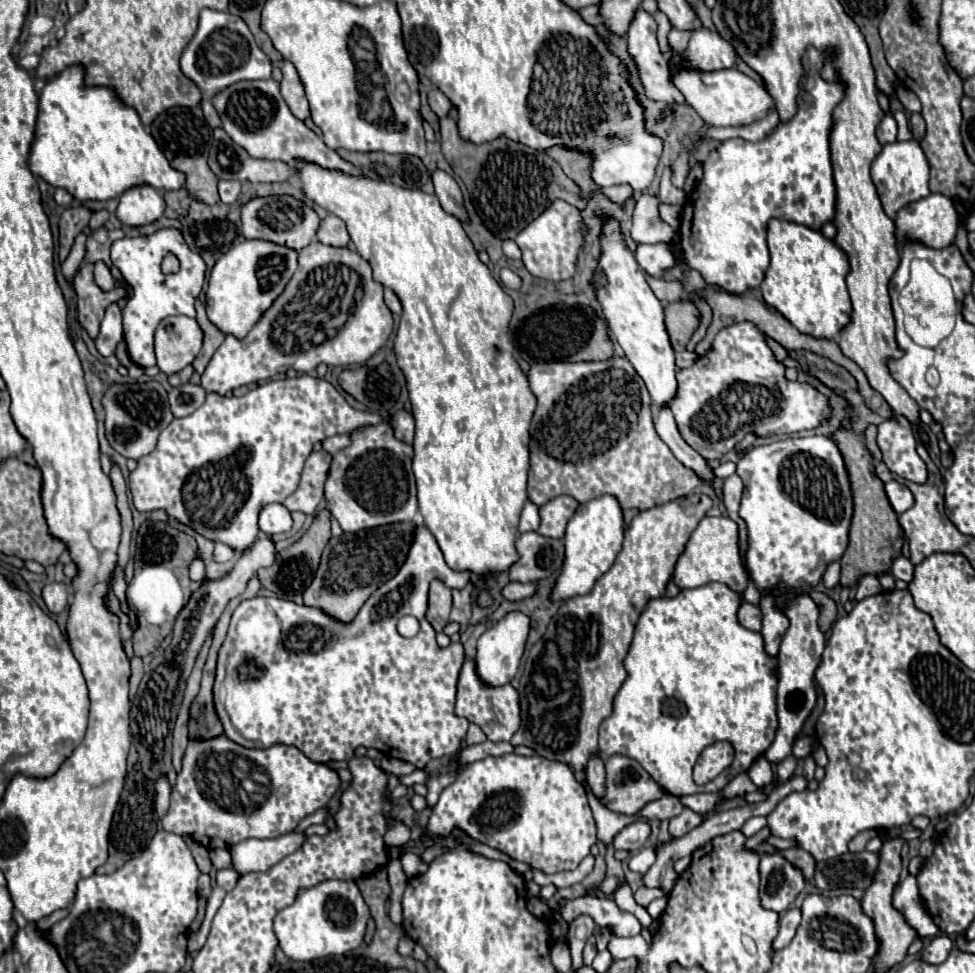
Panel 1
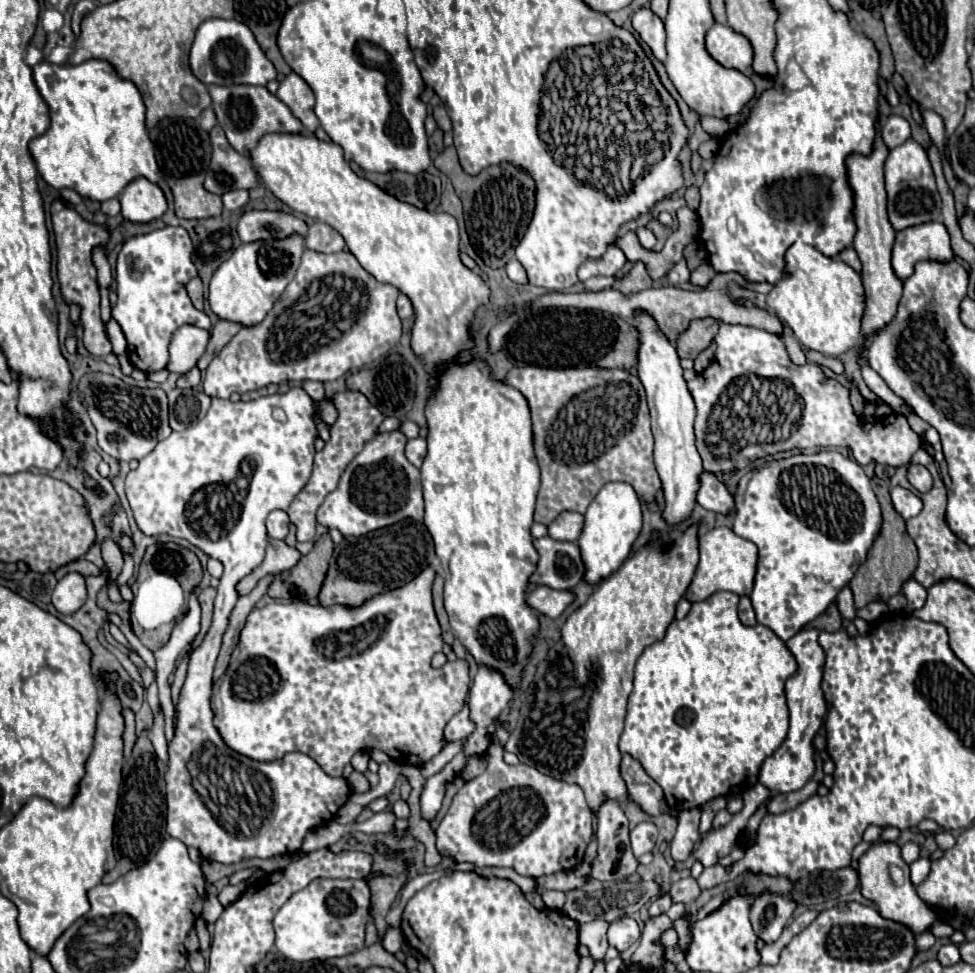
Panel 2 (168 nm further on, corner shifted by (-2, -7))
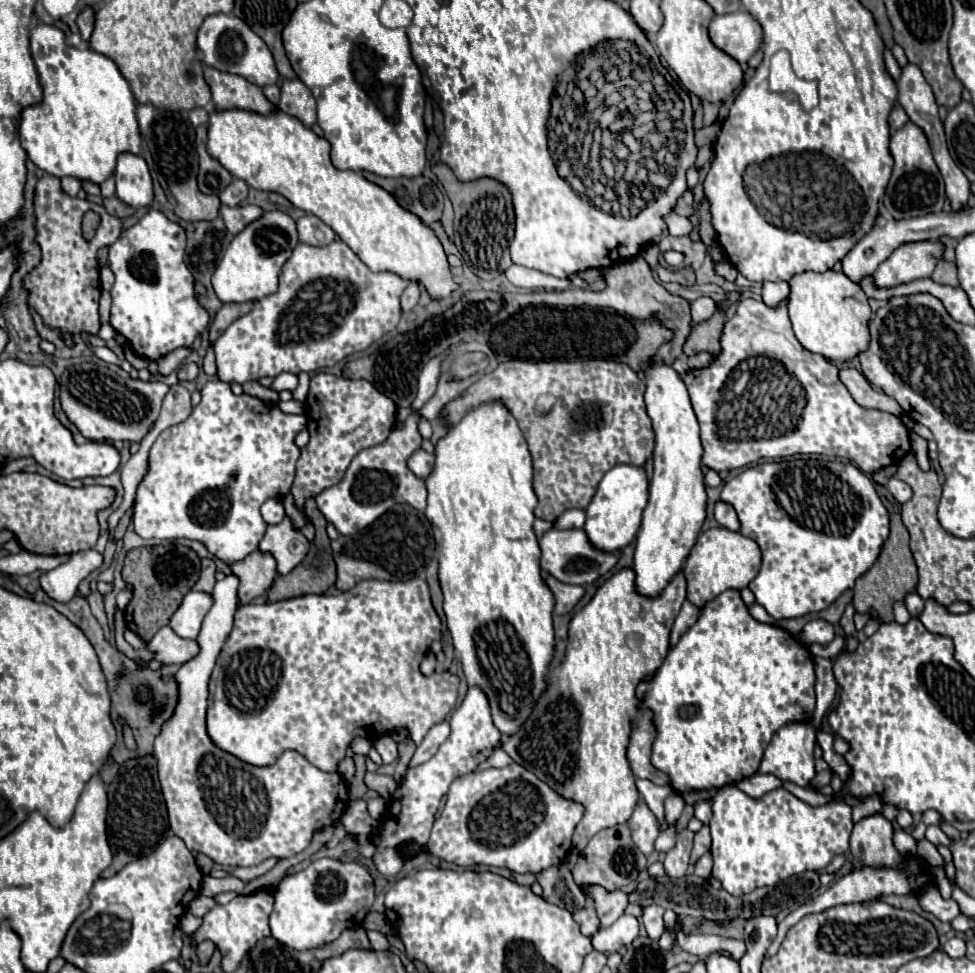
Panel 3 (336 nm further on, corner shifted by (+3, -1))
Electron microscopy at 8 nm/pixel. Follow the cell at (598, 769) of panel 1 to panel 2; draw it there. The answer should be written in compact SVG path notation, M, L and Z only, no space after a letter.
M606 800L600 806L600 812L596 816L596 840L598 840L598 856L592 862L590 876L602 882L622 882L628 880L632 874L636 874L636 868L640 862L632 854L630 848L630 830L628 830L628 818L624 816L624 810L614 800Z

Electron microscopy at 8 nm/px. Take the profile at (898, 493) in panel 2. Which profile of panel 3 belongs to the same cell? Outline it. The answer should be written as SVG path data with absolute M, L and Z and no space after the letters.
M891 476L889 478L889 482L887 482L887 490L893 494L893 498L897 500L897 502L909 502L911 498L913 498L913 490L903 482L903 480L899 480L897 476Z

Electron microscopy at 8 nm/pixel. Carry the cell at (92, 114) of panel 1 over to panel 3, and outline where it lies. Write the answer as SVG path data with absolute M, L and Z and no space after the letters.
M37 24L31 32L31 54L39 72L43 102L39 106L29 106L23 110L19 138L21 146L35 166L57 178L73 176L77 180L101 184L113 176L119 154L141 154L141 132L135 116L137 104L127 80L121 76L117 64L111 58L93 50L85 52L65 46L65 34L59 28L47 24Z

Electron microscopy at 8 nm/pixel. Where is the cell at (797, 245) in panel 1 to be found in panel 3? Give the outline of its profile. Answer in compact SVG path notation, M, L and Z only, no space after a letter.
M827 270L823 274L817 274L817 272L801 272L801 274L795 274L789 280L787 310L789 310L791 324L793 324L793 332L795 332L797 340L801 342L801 346L807 348L809 352L821 354L821 356L825 356L825 358L829 358L833 362L851 360L861 350L865 350L867 344L869 344L867 322L869 322L869 316L871 316L871 308L869 308L867 296L861 290L861 286L857 282L853 282L849 276L845 276L843 272Z

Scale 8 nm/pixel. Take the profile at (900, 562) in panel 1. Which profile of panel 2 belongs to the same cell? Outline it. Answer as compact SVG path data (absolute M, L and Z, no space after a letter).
M908 580L904 584L902 592L904 592L910 608L922 608L924 606L924 602L926 602L926 588L922 588L916 580Z

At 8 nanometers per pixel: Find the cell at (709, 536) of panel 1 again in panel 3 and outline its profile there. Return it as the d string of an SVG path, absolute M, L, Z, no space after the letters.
M709 528L699 534L695 546L691 548L687 562L685 562L685 578L687 578L687 600L695 606L703 606L705 602L713 600L717 594L733 588L745 588L755 576L761 566L761 550L757 542L739 532L727 528Z

